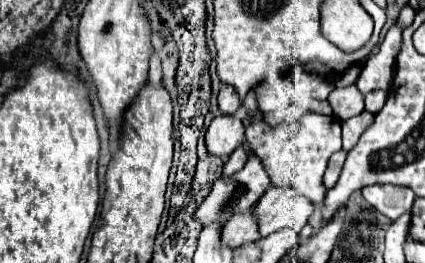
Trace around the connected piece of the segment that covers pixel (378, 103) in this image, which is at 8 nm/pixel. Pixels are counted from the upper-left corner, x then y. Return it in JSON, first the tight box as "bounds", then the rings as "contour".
{"bounds":[365,90,387,114],"contour":[[[373,90],[369,94],[365,94],[365,110],[375,114],[387,100],[387,92],[385,90]]]}

